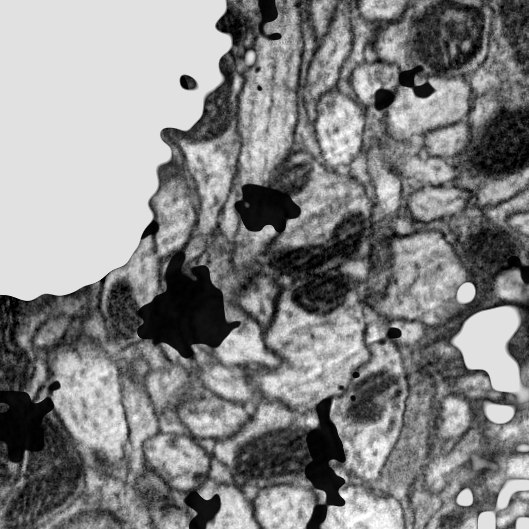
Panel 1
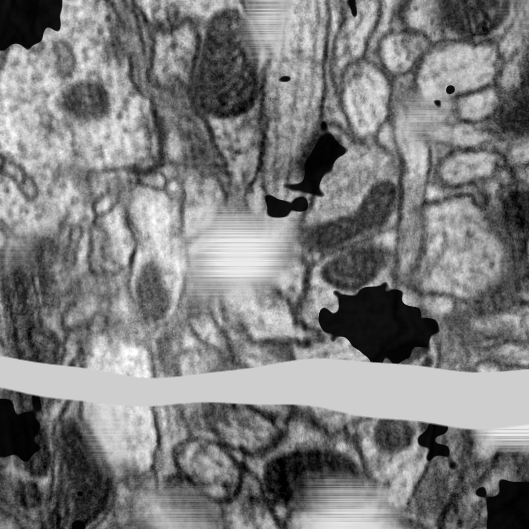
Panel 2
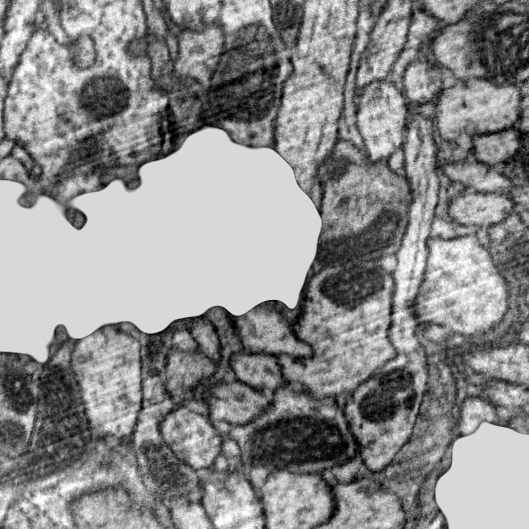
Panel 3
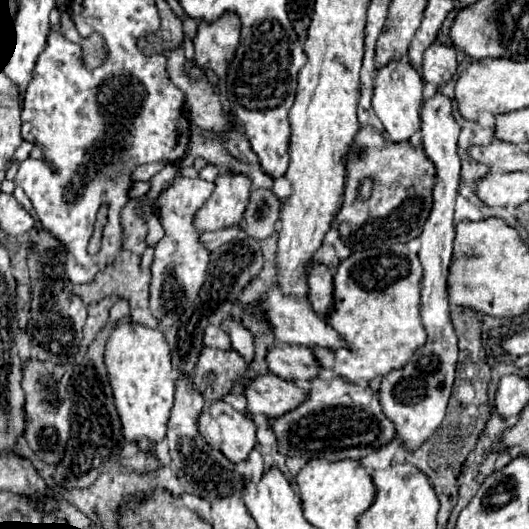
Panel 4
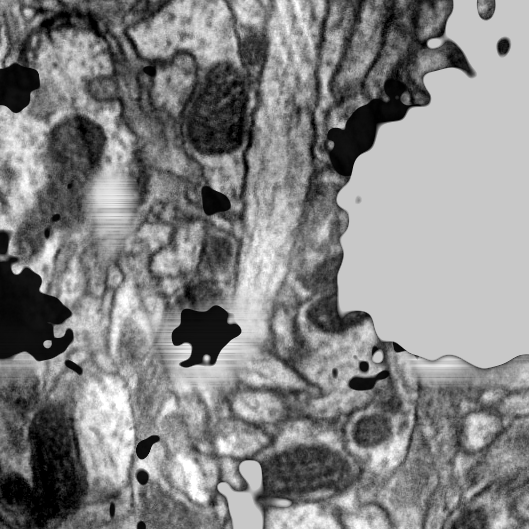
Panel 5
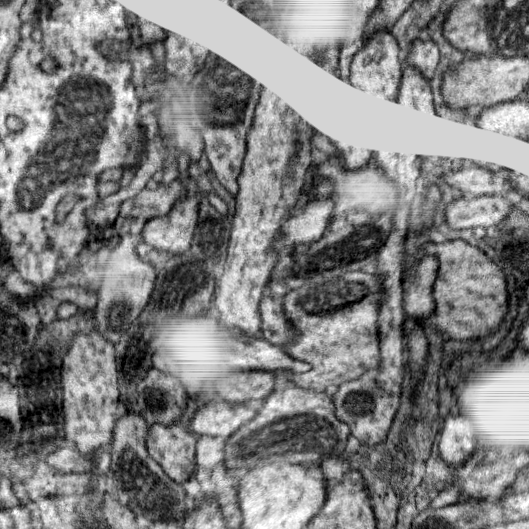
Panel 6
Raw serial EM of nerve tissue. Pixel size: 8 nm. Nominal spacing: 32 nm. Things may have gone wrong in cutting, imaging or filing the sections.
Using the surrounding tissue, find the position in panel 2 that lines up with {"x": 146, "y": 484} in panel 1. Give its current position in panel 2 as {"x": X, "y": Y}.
{"x": 177, "y": 491}

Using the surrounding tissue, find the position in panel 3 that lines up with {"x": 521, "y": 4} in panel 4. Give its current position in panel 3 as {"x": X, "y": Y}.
{"x": 508, "y": 26}

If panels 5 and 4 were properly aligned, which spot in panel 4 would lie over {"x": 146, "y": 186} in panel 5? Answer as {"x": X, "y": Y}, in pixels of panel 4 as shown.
{"x": 189, "y": 142}

